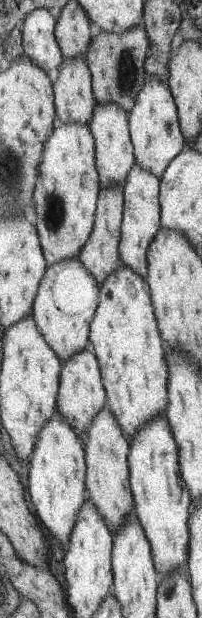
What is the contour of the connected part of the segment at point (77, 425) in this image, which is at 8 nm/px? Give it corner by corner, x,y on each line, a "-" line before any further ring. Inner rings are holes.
91,348
82,353
72,354
62,366
61,391
58,392
58,413
62,414
70,422
70,426
78,434
86,434
92,420
98,416
98,412
105,408
106,394
100,378
100,370
96,356

